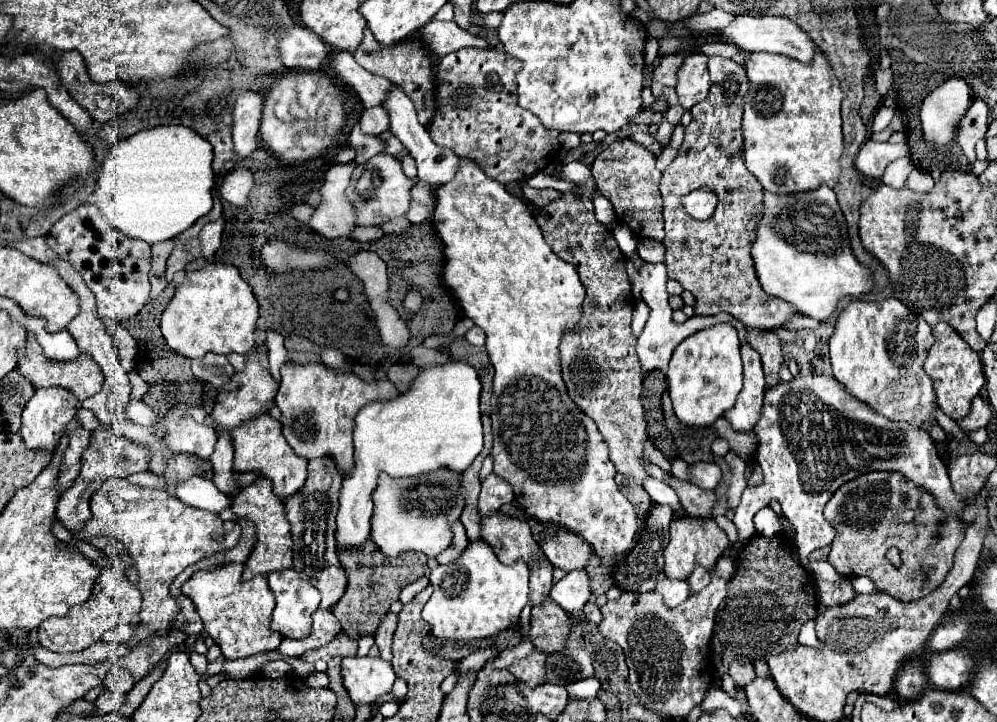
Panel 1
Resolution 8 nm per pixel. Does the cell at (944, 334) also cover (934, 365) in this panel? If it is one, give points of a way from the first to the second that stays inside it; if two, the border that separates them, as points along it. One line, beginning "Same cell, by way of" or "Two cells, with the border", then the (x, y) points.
Same cell, by way of (940, 350)

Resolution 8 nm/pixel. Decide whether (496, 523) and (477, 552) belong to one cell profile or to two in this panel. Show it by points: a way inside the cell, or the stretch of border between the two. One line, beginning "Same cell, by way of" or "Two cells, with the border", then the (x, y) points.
Two cells, with the border (482, 539), (491, 546), (503, 564), (511, 565), (515, 562), (523, 561), (528, 565)

